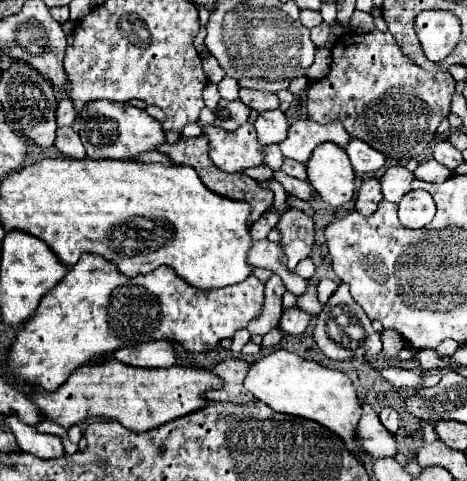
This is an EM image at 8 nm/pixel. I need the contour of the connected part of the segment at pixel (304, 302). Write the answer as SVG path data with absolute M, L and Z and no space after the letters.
M311 279L311 281L309 281L309 291L305 291L305 295L301 295L301 297L297 299L297 307L299 307L299 309L305 309L305 311L311 313L311 315L319 315L319 311L321 311L321 303L317 301L317 291L315 291L315 287L317 287L317 281Z

